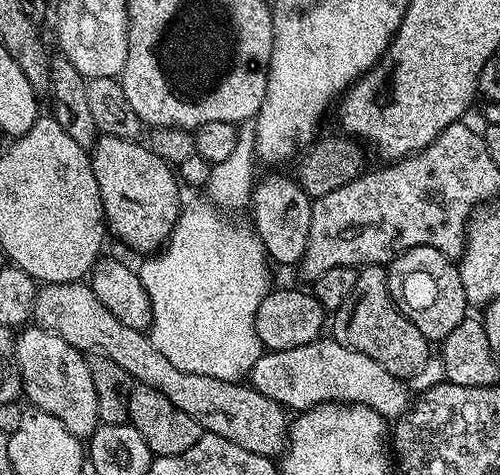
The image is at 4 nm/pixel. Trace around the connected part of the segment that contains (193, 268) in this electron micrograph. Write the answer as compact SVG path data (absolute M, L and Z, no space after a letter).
M199 205L188 213L187 210L180 212L167 244L150 261L151 265L138 266L137 272L151 304L149 336L153 347L157 347L173 367L181 367L181 371L242 382L250 374L253 363L265 352L257 339L255 316L261 299L265 299L273 285L267 270L267 250L254 228L250 224L226 221L211 205Z

